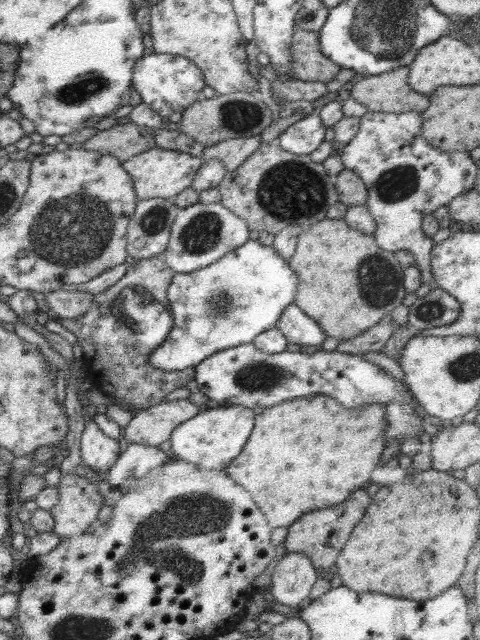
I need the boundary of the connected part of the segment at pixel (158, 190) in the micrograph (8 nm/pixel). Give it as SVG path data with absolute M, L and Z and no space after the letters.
M158 146L137 155L130 161L123 162L123 164L134 176L135 186L141 200L155 197L172 200L192 186L195 181L195 175L202 169L203 162L199 156L190 155L188 152L174 151Z

